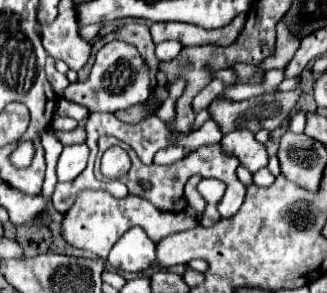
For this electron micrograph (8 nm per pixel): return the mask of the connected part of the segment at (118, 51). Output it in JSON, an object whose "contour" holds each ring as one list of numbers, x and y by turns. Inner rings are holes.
{"contour":[[114,39,96,53,96,61,94,61,88,81,86,83,70,83,62,91,62,97,86,107,90,113,112,113,118,109,128,109,132,105,144,103,150,95,148,83,150,83,148,67,146,67,144,59,140,57,138,49,126,41]]}

